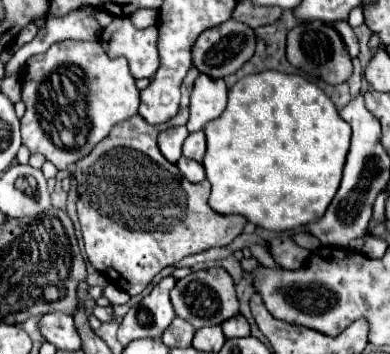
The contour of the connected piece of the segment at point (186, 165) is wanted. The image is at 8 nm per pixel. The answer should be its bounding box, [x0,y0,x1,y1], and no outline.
[176,157,206,183]

